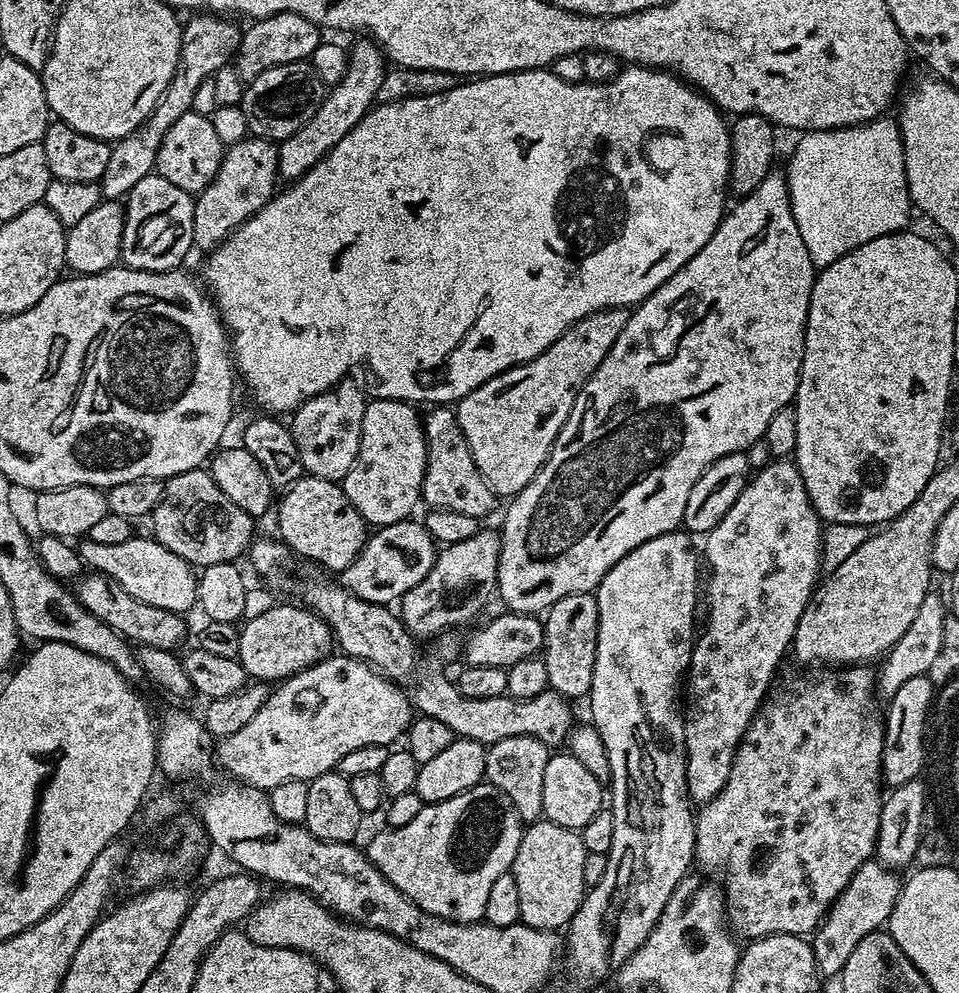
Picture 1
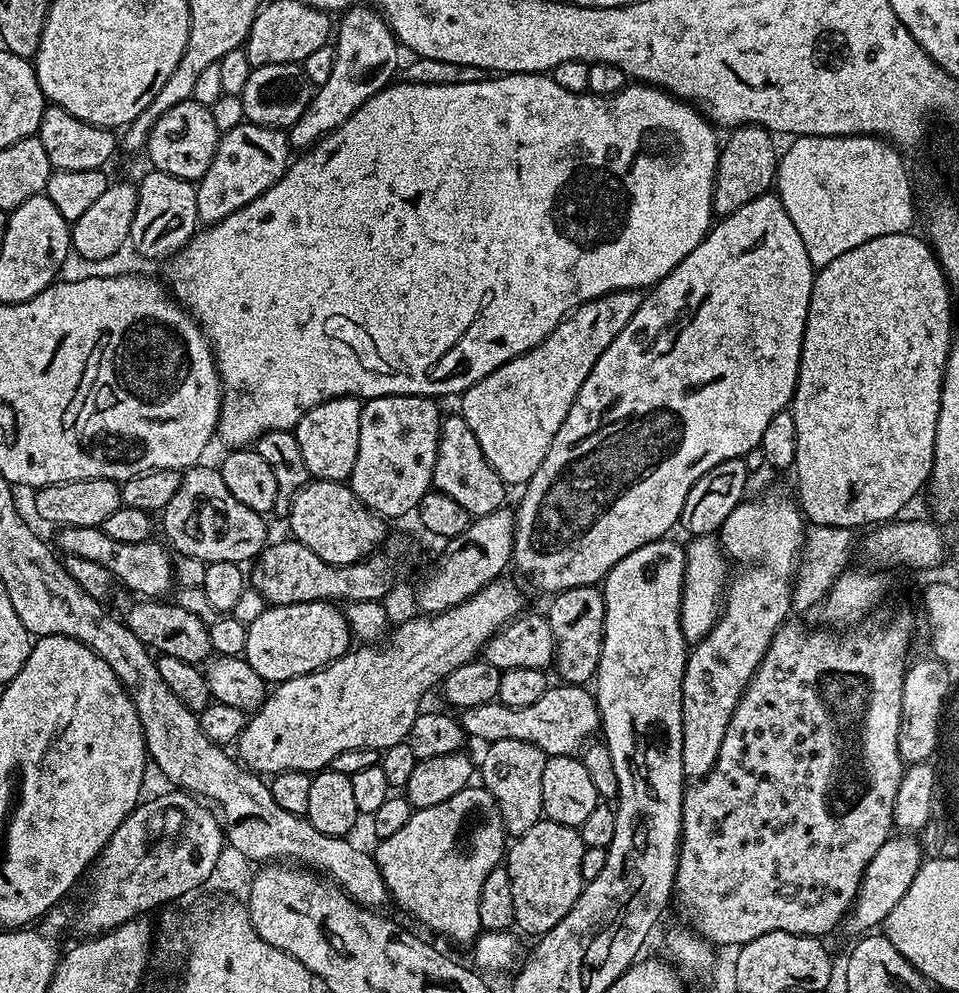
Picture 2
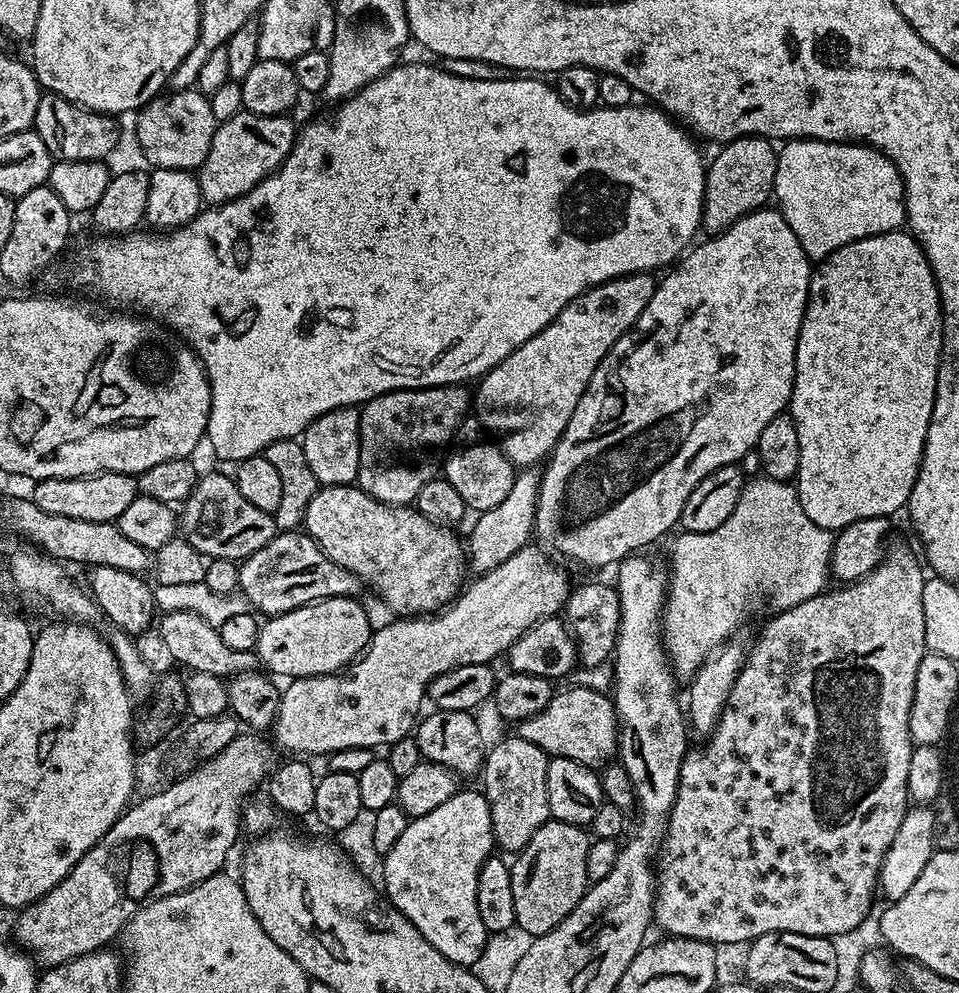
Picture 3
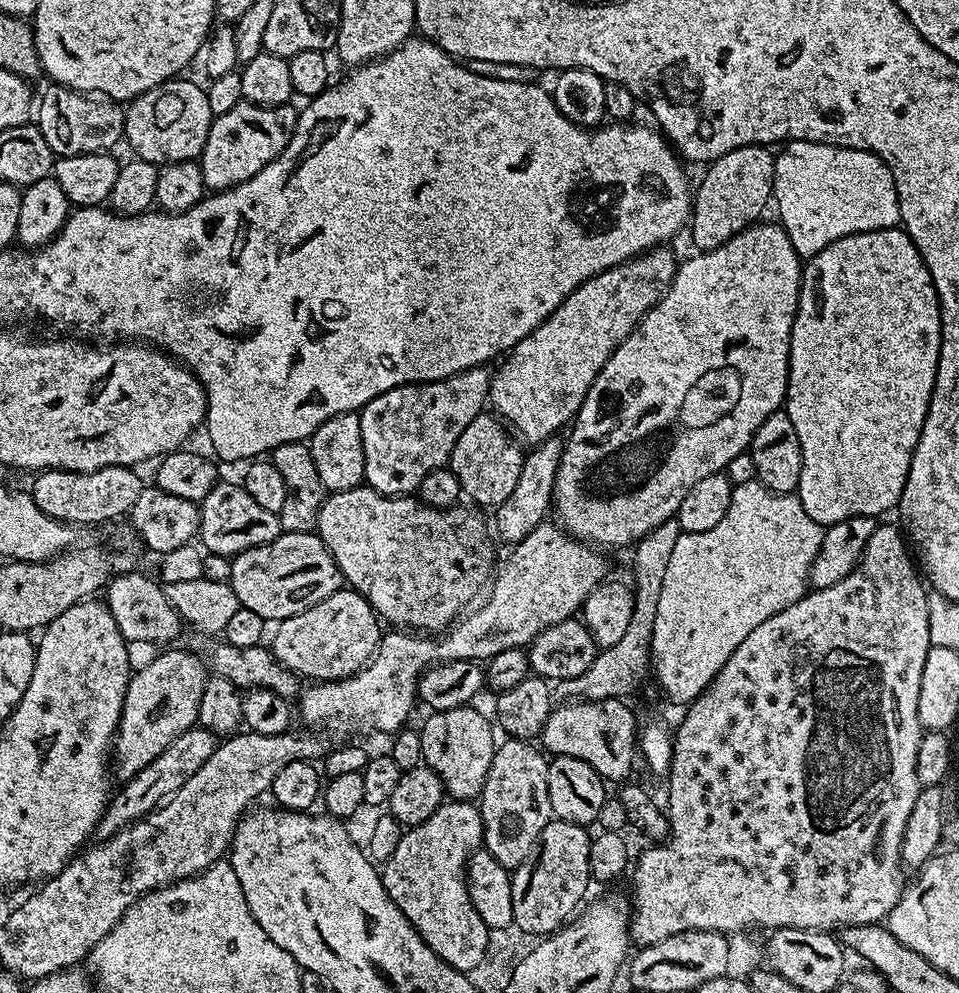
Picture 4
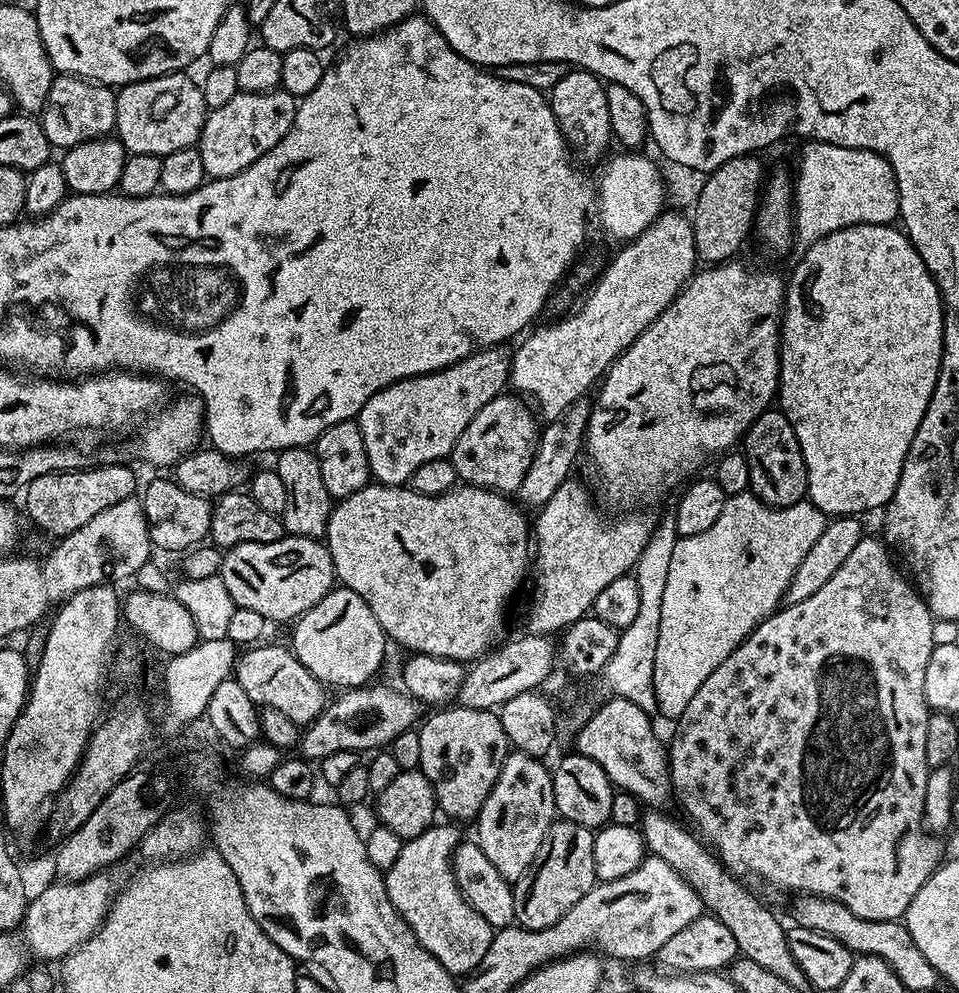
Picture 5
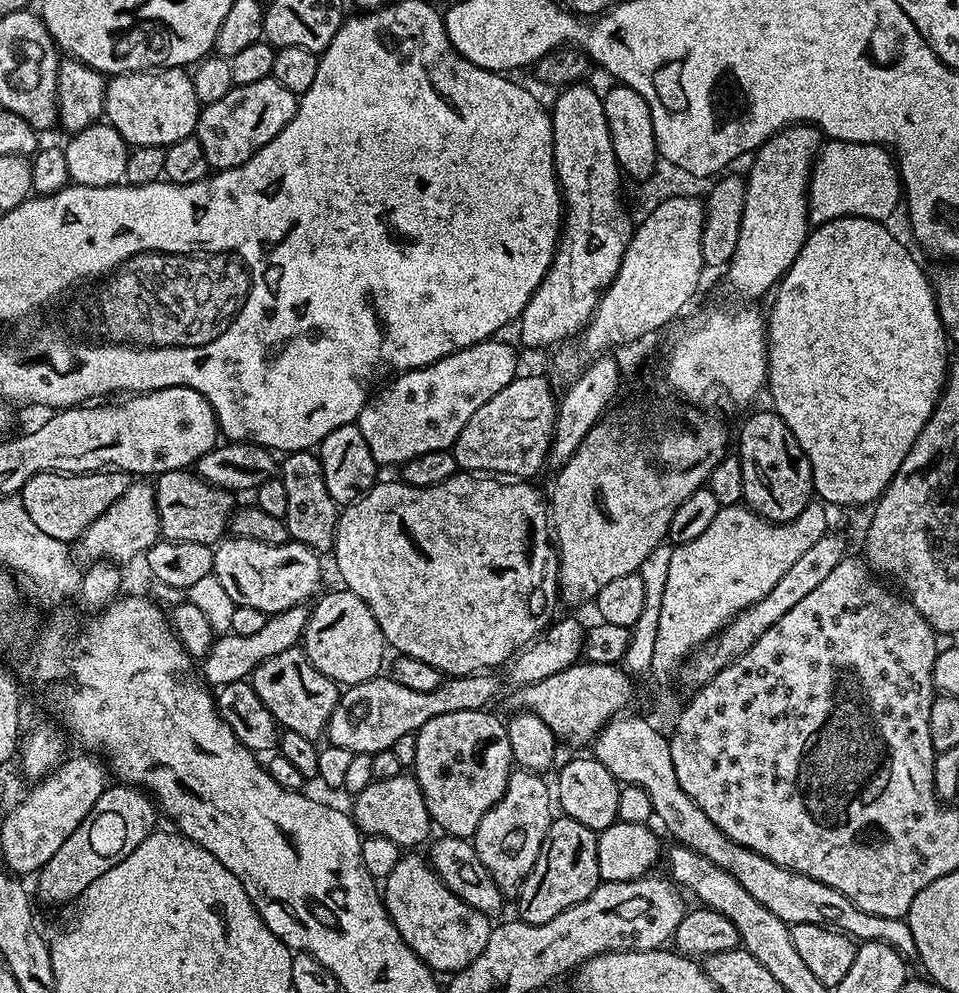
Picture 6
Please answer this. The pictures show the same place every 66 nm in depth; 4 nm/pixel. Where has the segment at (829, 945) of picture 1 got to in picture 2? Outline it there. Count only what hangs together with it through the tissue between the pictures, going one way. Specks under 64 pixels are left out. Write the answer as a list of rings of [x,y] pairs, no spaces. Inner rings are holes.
[[[896,834],[889,838],[878,850],[878,854],[870,858],[866,866],[852,910],[842,921],[843,931],[868,932],[871,928],[879,929],[884,919],[890,914],[890,910],[898,906],[902,894],[910,890],[910,882],[914,882],[914,874],[918,874],[920,865],[925,859],[926,855],[921,848],[921,841],[915,835]]]

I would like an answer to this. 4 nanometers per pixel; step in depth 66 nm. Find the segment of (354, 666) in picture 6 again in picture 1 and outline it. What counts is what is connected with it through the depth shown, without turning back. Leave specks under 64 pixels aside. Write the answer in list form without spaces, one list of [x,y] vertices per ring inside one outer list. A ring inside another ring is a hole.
[[[276,602],[266,614],[243,621],[238,659],[253,681],[283,682],[289,676],[314,666],[319,660],[327,660],[333,651],[334,637],[327,622],[311,608],[296,604]]]

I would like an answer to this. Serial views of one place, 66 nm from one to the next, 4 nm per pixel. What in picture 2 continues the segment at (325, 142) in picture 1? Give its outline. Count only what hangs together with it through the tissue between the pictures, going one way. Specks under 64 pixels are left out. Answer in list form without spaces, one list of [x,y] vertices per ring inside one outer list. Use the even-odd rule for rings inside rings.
[[[357,4],[341,15],[334,40],[335,60],[333,73],[313,93],[311,106],[302,118],[287,131],[288,143],[296,150],[304,150],[321,137],[340,128],[370,97],[387,87],[398,66],[400,46],[387,21],[374,8]]]

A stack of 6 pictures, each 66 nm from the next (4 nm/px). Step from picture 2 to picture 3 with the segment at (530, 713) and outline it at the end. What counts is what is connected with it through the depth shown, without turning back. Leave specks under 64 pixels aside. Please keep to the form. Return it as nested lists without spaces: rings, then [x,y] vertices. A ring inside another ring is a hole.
[[[568,686],[565,692],[557,691],[552,695],[550,702],[541,712],[519,721],[515,725],[514,732],[526,742],[534,742],[534,746],[547,752],[549,757],[561,756],[589,766],[603,766],[617,755],[620,743],[620,720],[616,716],[616,705],[611,695],[595,692],[592,689]]]

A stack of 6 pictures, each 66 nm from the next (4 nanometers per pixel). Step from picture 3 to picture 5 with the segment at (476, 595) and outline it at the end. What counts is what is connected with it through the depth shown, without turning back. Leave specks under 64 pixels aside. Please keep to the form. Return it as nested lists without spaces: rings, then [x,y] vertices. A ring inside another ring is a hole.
[[[570,478],[554,490],[554,498],[546,502],[539,509],[540,521],[534,524],[534,540],[540,545],[534,548],[534,564],[540,569],[536,572],[536,597],[528,608],[527,631],[533,636],[548,636],[563,633],[568,625],[578,622],[593,611],[598,594],[606,590],[614,578],[622,578],[633,571],[639,560],[639,555],[645,549],[647,540],[652,536],[653,521],[648,521],[644,514],[624,514],[621,520],[603,520],[600,517],[601,509],[594,503],[589,489]]]

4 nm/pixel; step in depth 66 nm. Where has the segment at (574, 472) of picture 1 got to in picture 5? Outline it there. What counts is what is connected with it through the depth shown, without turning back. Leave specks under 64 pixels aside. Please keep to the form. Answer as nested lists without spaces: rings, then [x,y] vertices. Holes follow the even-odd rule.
[[[733,258],[731,260],[725,261],[723,264],[713,264],[711,266],[705,267],[703,270],[697,271],[695,275],[693,275],[692,279],[688,281],[687,284],[684,285],[684,288],[680,291],[679,294],[676,295],[674,298],[674,302],[670,302],[670,306],[666,306],[666,310],[662,310],[662,314],[659,316],[658,319],[655,320],[655,322],[649,326],[649,328],[642,333],[638,337],[637,340],[635,340],[632,345],[626,349],[623,354],[620,355],[620,357],[617,358],[617,360],[612,363],[611,366],[609,366],[607,372],[604,373],[602,379],[599,381],[598,384],[598,390],[600,388],[600,393],[596,396],[596,401],[593,399],[591,401],[590,407],[592,410],[592,413],[590,414],[590,418],[588,419],[588,429],[586,430],[586,434],[584,435],[584,450],[583,455],[586,457],[588,456],[588,468],[590,471],[592,471],[592,484],[591,487],[594,489],[596,487],[595,495],[598,497],[600,495],[599,503],[603,505],[605,509],[608,508],[624,508],[620,510],[644,510],[644,507],[647,506],[647,504],[652,504],[655,502],[655,500],[660,500],[664,496],[664,492],[668,492],[671,490],[672,487],[675,486],[675,484],[683,485],[685,481],[689,479],[693,474],[691,472],[696,472],[699,470],[700,467],[703,466],[704,463],[707,462],[708,459],[711,461],[713,458],[719,457],[721,454],[729,451],[733,447],[732,444],[741,439],[743,437],[744,433],[747,432],[748,427],[751,426],[755,420],[760,417],[764,412],[769,411],[770,405],[768,404],[777,399],[778,396],[778,389],[780,386],[780,322],[784,315],[784,293],[786,291],[786,280],[785,277],[782,275],[779,276],[776,272],[771,272],[768,268],[751,268],[748,264],[743,264],[742,261],[740,261],[740,258]]]

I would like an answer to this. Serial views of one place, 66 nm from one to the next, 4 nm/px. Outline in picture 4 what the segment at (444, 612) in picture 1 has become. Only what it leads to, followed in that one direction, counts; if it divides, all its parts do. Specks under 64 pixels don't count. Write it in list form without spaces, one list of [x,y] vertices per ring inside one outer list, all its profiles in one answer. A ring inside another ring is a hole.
[[[559,435],[551,436],[535,445],[525,455],[522,462],[522,474],[518,474],[518,482],[514,485],[514,491],[510,493],[510,498],[506,498],[506,502],[502,502],[499,508],[495,509],[496,528],[494,524],[494,532],[501,536],[508,543],[508,546],[515,546],[526,538],[526,534],[530,534],[530,530],[534,530],[540,524],[545,523],[547,514],[553,507],[552,494],[554,492],[554,482],[558,478],[558,466],[562,462],[562,454],[564,453],[565,441]]]

